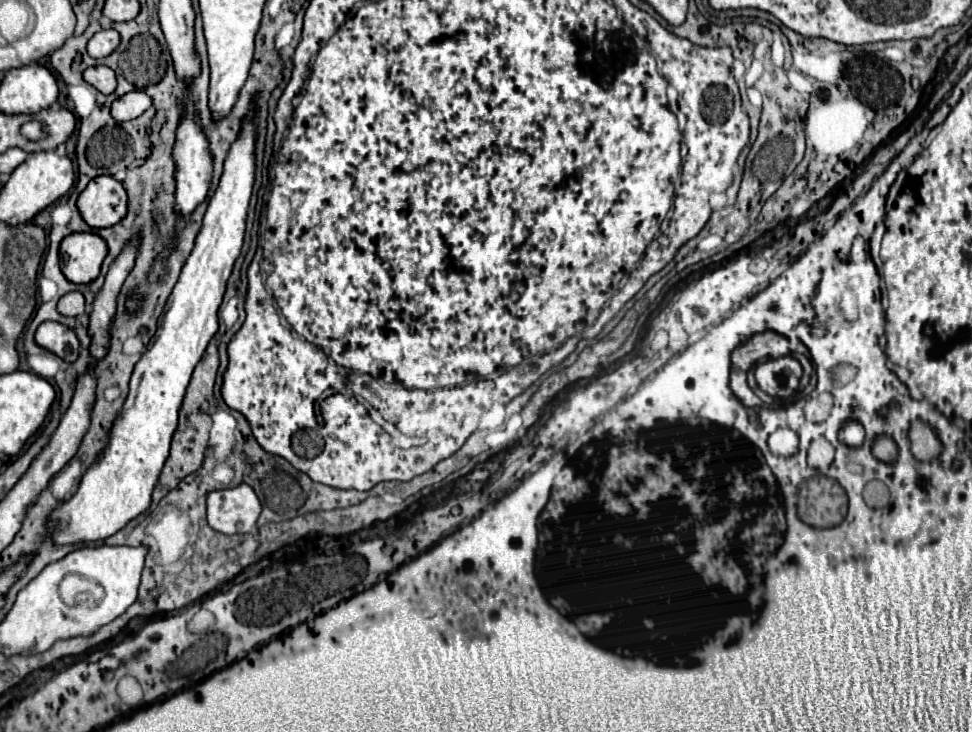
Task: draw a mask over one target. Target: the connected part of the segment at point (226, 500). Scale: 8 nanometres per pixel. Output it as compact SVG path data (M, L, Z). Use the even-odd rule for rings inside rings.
M248 484L208 494L208 524L228 536L252 532L260 510L260 500Z

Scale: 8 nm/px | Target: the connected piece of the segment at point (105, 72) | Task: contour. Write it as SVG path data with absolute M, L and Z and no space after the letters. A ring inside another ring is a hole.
M92 66L84 72L84 80L90 82L96 90L100 90L102 94L112 94L118 86L116 82L116 72L108 66Z

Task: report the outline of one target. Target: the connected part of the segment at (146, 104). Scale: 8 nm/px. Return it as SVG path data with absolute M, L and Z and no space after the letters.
M134 90L134 92L124 94L122 98L118 98L118 100L112 104L112 116L114 116L118 122L134 120L134 118L138 118L140 114L144 114L144 112L150 108L150 104L152 104L152 100L150 100L150 96L146 96L146 92Z

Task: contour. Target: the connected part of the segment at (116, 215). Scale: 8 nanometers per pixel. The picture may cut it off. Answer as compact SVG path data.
M98 176L80 194L78 210L92 228L114 226L128 210L126 188L112 176Z

